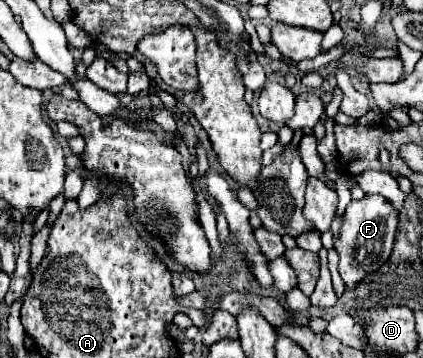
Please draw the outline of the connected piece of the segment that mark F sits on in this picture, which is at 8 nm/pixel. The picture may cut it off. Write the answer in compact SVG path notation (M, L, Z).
M365 195L361 201L351 201L345 209L345 221L341 235L335 239L335 249L339 253L339 273L349 289L353 289L367 273L377 271L391 255L393 237L399 223L399 211L383 195Z

